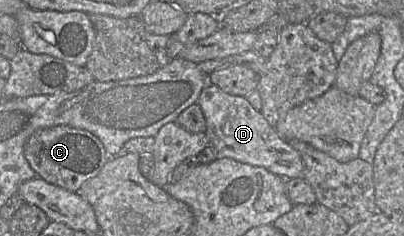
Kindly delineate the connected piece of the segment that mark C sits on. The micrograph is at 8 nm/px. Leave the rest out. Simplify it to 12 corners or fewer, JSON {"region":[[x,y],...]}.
{"region":[[89,131],[35,132],[24,155],[37,177],[73,192],[106,163]]}

